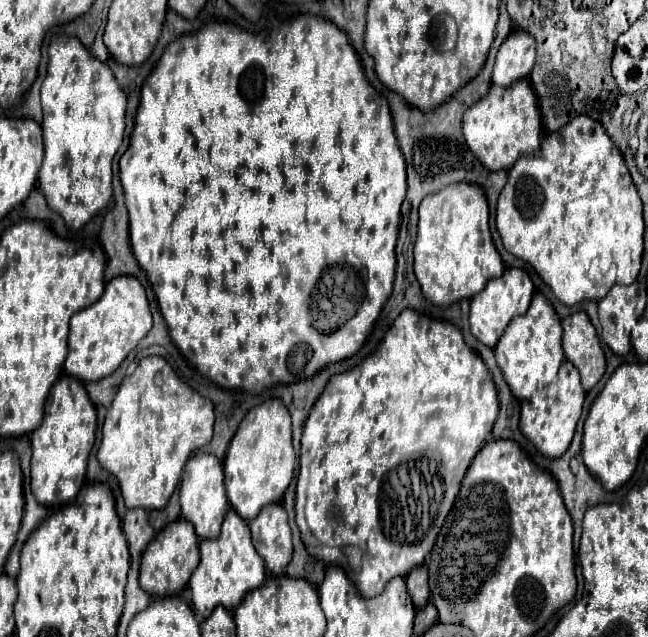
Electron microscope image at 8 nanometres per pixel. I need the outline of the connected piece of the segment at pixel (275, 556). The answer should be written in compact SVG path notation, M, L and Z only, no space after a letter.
M270 504L250 522L252 542L272 576L282 576L292 556L292 534L282 504Z

